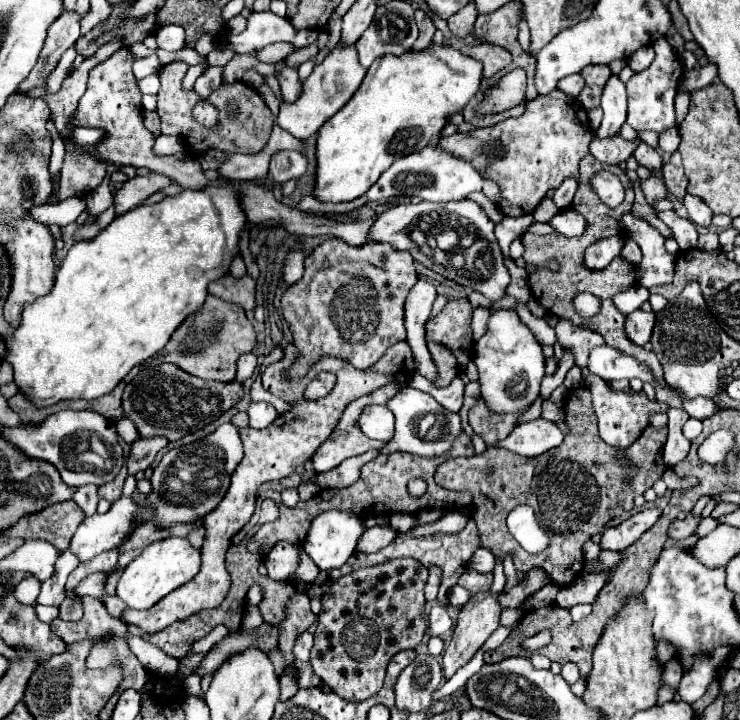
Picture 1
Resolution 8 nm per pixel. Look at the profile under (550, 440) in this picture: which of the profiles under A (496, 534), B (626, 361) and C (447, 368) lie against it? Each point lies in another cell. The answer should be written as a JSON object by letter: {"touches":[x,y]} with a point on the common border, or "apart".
{"A":{"touches":[533,456]},"B":"apart","C":"apart"}

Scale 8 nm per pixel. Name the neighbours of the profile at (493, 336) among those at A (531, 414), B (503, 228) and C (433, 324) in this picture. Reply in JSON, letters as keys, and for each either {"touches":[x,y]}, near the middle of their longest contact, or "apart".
{"A":{"touches":[532,403]},"B":"apart","C":{"touches":[473,350]}}

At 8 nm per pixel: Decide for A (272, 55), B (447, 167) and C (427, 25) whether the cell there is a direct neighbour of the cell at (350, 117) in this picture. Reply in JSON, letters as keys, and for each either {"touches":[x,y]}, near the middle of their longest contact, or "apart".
{"A":"apart","B":{"touches":[396,159]},"C":{"touches":[421,48]}}

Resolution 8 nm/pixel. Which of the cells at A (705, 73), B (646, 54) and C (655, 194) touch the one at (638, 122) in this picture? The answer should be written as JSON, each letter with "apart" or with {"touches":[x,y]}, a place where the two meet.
{"A":{"touches":[679,80]},"B":{"touches":[651,62]},"C":"apart"}

